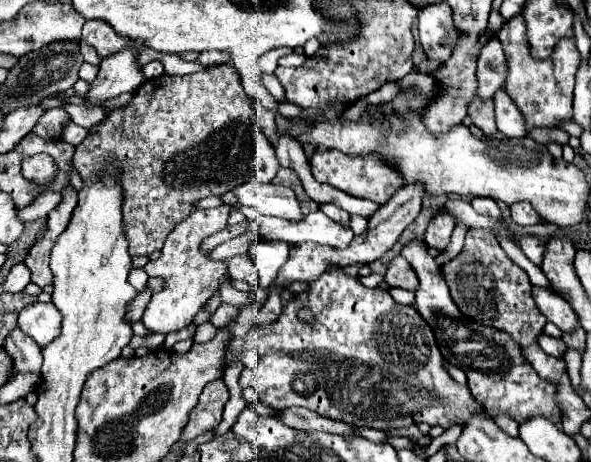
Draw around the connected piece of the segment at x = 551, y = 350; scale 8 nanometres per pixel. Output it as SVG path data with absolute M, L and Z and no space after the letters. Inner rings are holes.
M539 336L539 346L549 354L549 356L555 356L555 358L561 358L567 351L567 347L561 338L553 338L550 336Z

